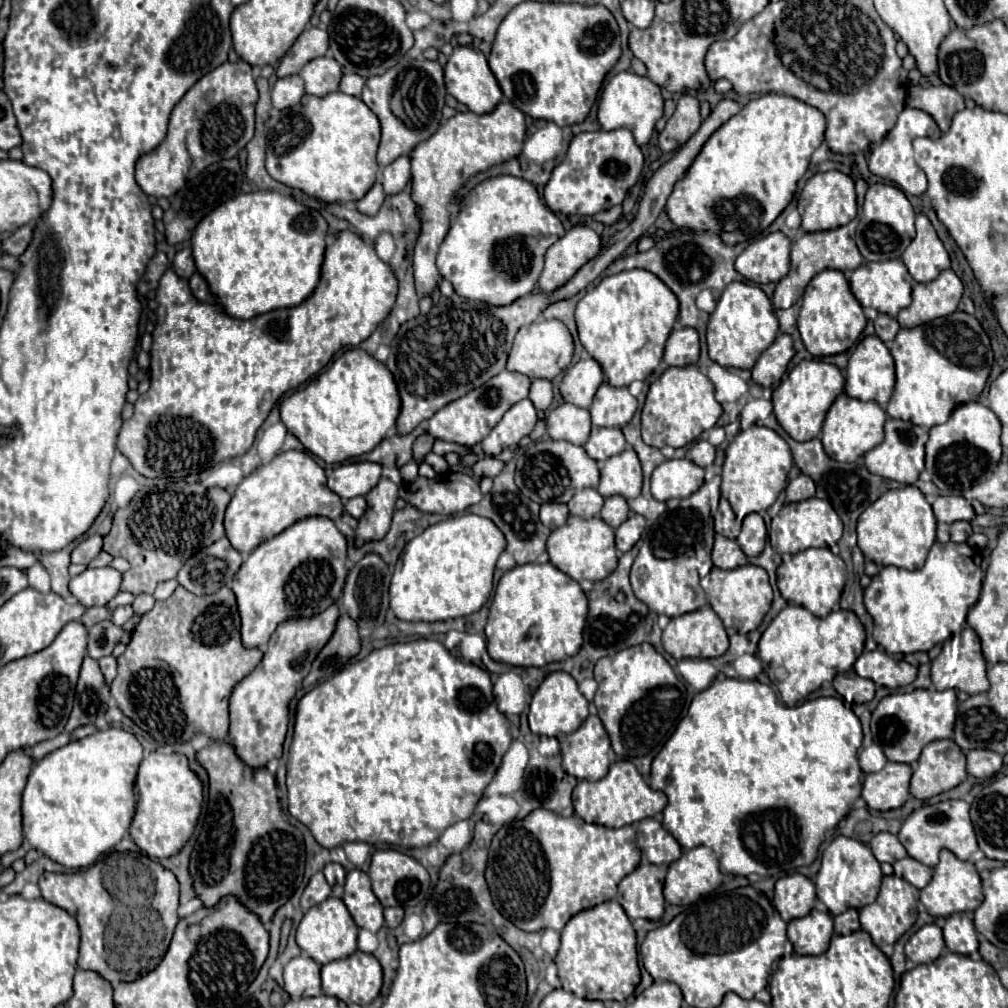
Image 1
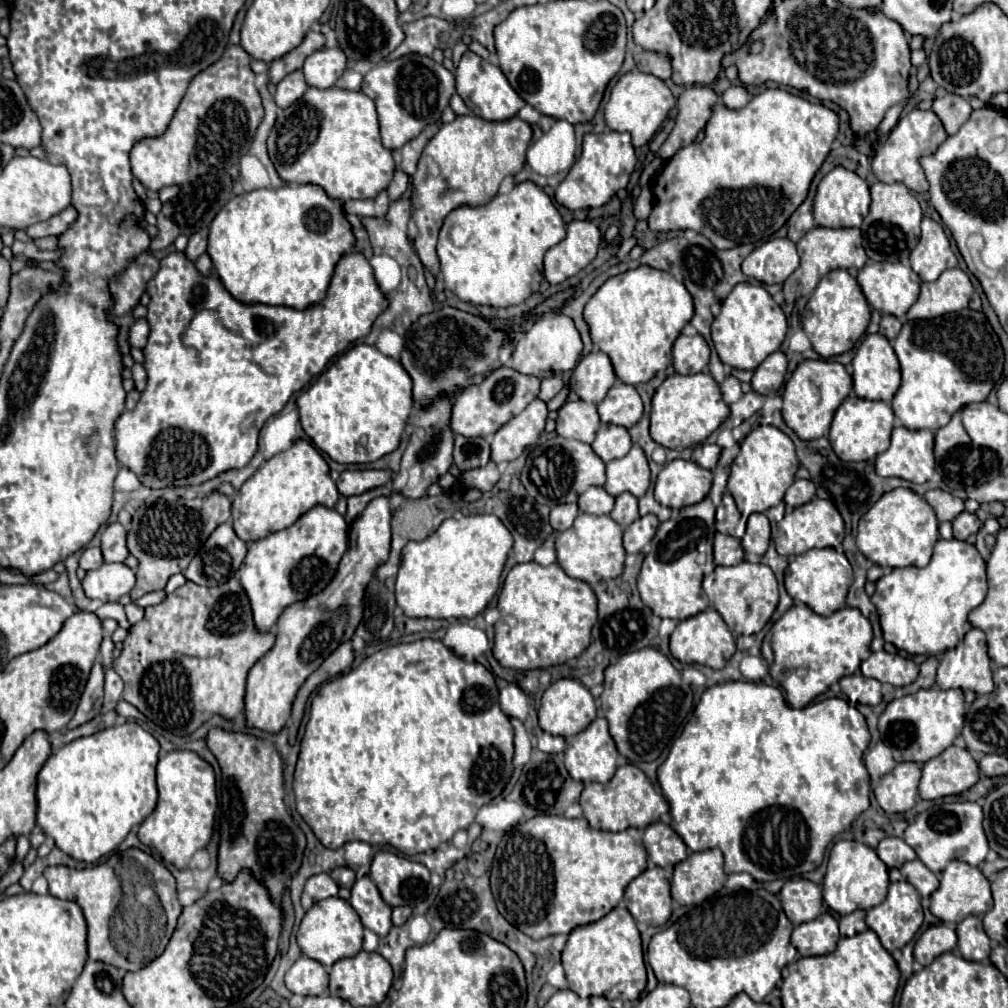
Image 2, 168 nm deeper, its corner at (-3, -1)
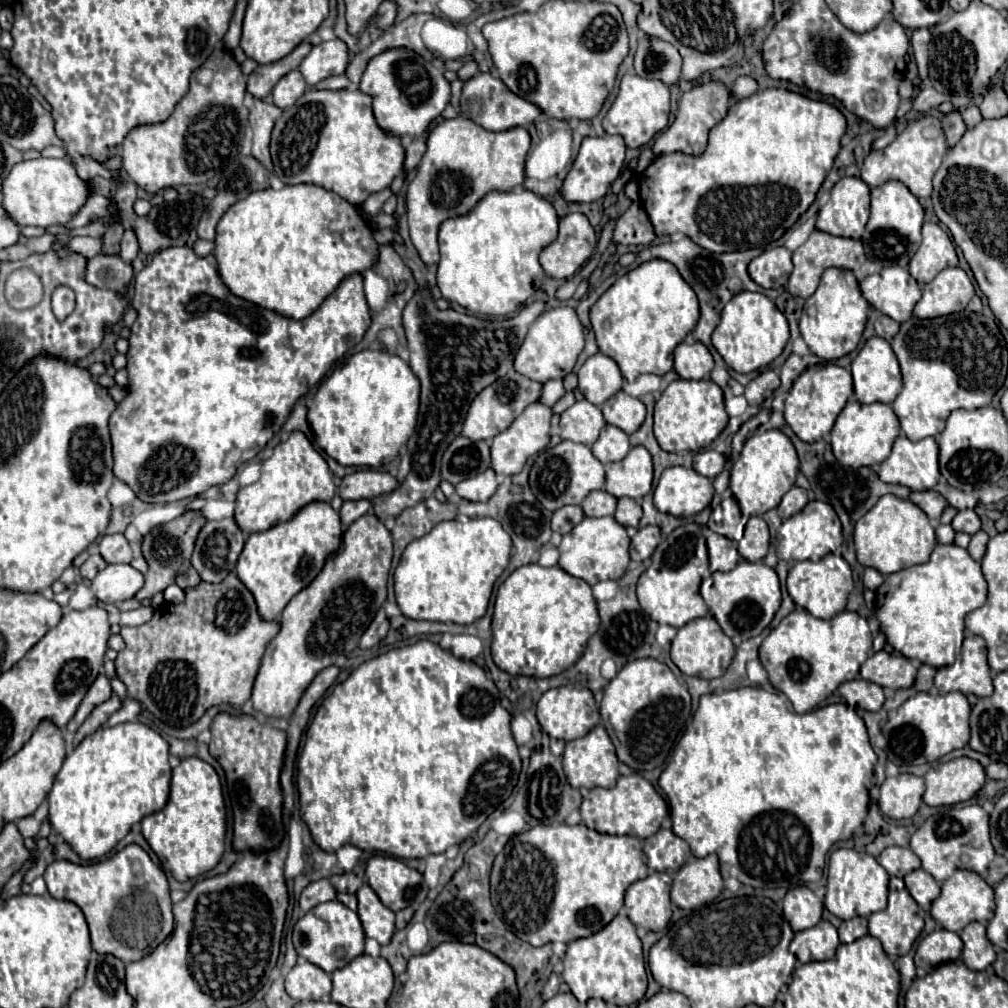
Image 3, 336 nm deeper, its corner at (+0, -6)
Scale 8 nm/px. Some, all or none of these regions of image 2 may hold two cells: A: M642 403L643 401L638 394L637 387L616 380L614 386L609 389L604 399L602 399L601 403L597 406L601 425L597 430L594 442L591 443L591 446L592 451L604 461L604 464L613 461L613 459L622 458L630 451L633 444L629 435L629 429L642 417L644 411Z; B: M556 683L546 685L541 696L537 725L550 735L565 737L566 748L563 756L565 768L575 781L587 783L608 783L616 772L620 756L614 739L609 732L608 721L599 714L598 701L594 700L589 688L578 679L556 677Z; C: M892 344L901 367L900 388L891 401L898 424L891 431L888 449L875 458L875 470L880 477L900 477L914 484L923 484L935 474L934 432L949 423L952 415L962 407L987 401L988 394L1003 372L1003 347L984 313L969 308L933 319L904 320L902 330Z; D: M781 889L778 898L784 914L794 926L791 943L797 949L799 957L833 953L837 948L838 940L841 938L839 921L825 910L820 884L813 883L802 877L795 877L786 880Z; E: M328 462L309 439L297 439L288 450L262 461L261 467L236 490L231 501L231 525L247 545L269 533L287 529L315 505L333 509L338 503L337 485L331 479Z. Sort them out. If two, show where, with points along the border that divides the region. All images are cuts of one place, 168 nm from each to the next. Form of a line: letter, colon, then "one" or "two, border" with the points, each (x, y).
A: two, border (601, 423), (619, 424), (628, 430)
B: two, border (599, 714), (582, 730), (565, 738)
C: two, border (897, 424), (914, 430), (925, 428), (933, 432)
D: two, border (824, 910), (814, 918), (794, 926)
E: one

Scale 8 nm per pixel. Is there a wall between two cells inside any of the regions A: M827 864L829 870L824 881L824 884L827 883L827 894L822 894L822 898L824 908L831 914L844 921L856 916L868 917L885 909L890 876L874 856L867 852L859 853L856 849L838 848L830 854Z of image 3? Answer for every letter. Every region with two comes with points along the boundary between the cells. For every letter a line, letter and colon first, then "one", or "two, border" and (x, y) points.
A: one

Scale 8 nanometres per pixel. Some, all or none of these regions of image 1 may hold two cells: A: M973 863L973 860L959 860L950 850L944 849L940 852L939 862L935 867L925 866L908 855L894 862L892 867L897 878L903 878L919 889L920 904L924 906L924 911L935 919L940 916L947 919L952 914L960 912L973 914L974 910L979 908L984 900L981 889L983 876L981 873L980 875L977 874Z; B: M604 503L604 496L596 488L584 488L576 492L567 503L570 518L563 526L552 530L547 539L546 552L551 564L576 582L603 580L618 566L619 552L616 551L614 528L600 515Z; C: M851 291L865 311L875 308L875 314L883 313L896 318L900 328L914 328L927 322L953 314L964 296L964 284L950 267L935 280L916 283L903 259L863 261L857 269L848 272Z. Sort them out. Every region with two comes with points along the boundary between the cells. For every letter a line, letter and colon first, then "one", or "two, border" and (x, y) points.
A: two, border (932, 867), (932, 876), (919, 890)
B: two, border (570, 515), (581, 517), (599, 515)
C: two, border (915, 282), (911, 288), (910, 304), (905, 306), (896, 317)

